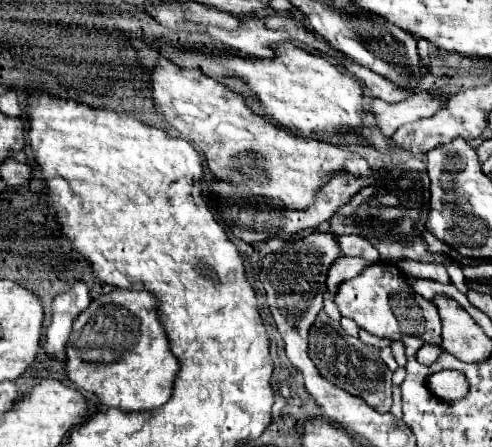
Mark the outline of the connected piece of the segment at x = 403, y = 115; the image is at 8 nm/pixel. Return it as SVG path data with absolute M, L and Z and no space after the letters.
M420 92L418 96L410 96L398 104L388 104L382 100L372 100L370 112L376 114L378 126L384 136L392 136L402 124L432 116L446 100L434 98L428 92Z

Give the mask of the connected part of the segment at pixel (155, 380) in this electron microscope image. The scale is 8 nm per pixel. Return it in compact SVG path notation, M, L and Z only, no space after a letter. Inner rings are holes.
M116 288L92 300L74 320L66 356L66 374L80 390L96 394L106 408L136 412L166 404L172 396L172 386L180 368L178 358L174 358L168 348L156 298L146 290L136 292Z

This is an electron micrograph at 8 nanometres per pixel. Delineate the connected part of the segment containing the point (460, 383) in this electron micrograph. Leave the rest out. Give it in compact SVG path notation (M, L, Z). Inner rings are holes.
M444 370L444 372L436 372L430 376L428 388L436 398L440 398L444 402L454 402L454 400L460 400L462 396L466 396L468 382L460 372Z

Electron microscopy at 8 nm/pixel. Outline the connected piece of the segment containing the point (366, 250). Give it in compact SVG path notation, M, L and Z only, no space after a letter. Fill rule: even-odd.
M340 236L338 240L340 244L340 250L346 254L346 256L360 256L364 258L366 262L378 262L380 256L378 256L378 250L362 236Z

